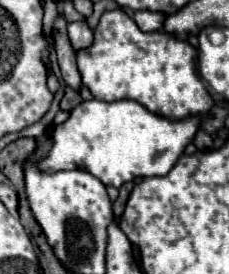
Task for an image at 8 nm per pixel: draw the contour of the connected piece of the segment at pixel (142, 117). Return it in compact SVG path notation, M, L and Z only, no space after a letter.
M82 101L70 117L52 131L52 147L44 159L38 159L40 171L56 173L64 169L84 169L104 185L120 187L136 177L166 175L184 147L194 139L202 117L168 121L150 113L140 103L124 101Z

